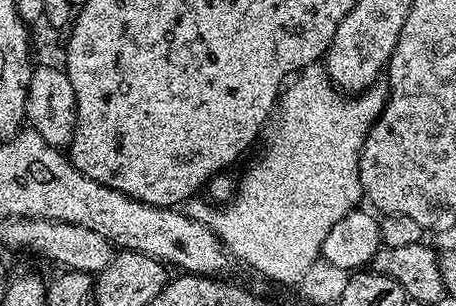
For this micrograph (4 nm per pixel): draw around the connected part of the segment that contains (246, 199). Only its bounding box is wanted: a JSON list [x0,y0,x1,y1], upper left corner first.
[185,65,388,284]

